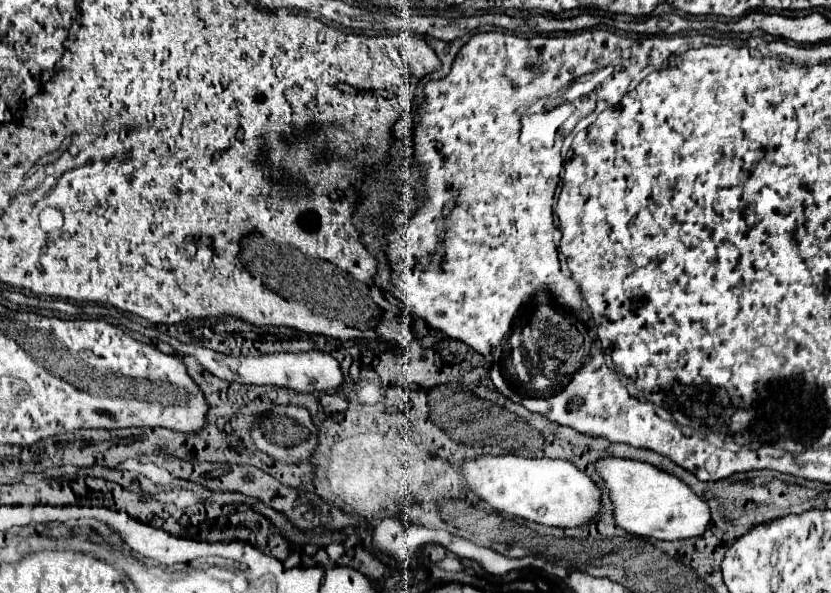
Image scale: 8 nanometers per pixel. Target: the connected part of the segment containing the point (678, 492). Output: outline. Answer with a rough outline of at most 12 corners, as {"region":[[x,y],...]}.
{"region":[[596,463],[616,525],[660,541],[702,537],[710,507],[650,463]]}

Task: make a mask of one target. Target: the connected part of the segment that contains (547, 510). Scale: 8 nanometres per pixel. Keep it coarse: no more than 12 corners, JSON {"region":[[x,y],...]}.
{"region":[[484,455],[462,479],[498,513],[598,521],[602,491],[564,459]]}

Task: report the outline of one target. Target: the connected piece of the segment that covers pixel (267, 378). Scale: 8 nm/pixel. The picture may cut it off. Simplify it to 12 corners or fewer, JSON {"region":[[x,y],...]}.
{"region":[[194,347],[216,377],[298,393],[344,383],[322,351],[228,357]]}

